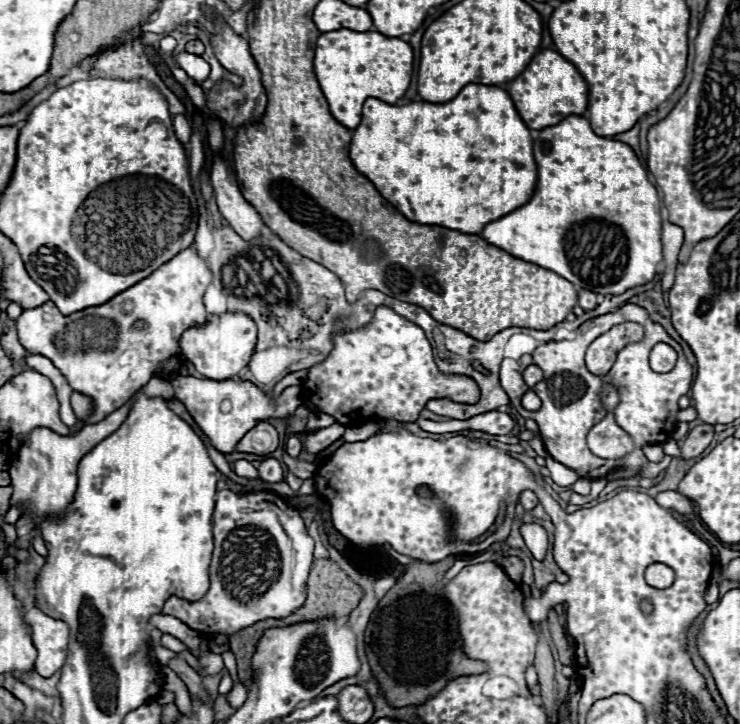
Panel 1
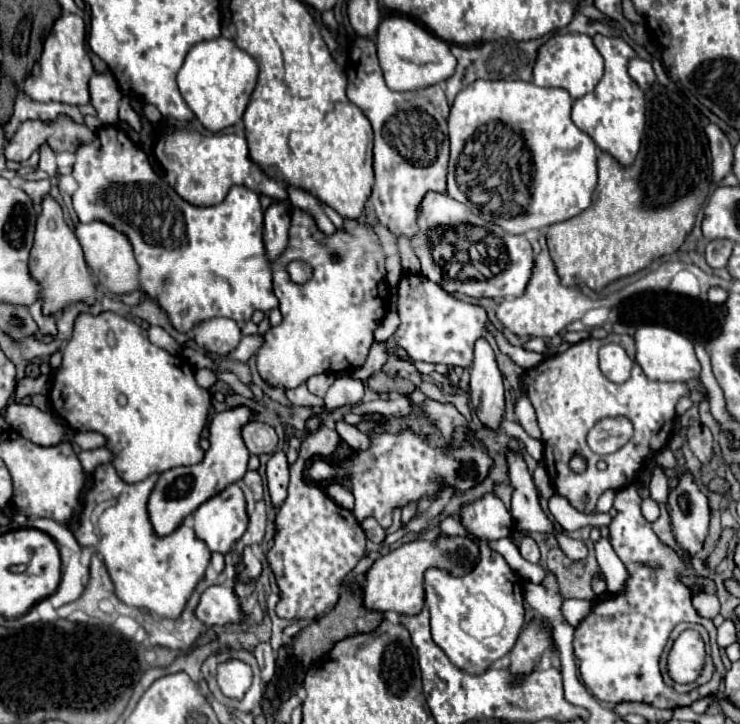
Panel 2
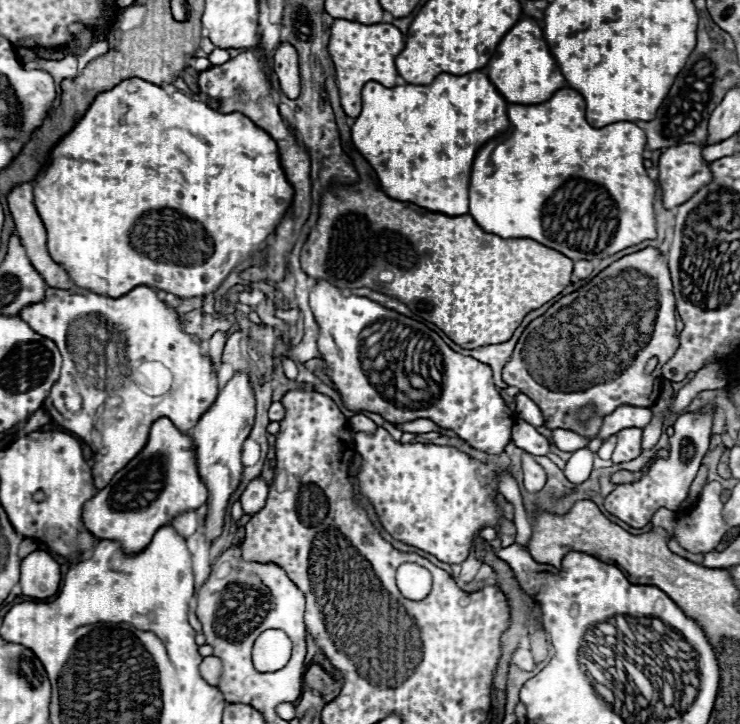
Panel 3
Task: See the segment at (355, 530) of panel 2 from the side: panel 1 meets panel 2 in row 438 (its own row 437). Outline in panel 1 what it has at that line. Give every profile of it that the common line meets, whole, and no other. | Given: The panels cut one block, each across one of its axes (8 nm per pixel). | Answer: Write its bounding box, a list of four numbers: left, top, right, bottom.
[304,424,346,454]

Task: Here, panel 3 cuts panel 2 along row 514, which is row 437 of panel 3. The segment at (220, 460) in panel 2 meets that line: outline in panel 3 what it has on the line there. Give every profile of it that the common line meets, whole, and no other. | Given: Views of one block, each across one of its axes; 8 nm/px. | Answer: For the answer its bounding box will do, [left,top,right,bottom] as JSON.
[84,418,208,556]

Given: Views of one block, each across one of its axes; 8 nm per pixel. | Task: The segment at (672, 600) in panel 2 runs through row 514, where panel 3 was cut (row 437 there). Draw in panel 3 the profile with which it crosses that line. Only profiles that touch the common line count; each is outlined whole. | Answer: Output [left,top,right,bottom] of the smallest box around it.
[612,428,642,464]

